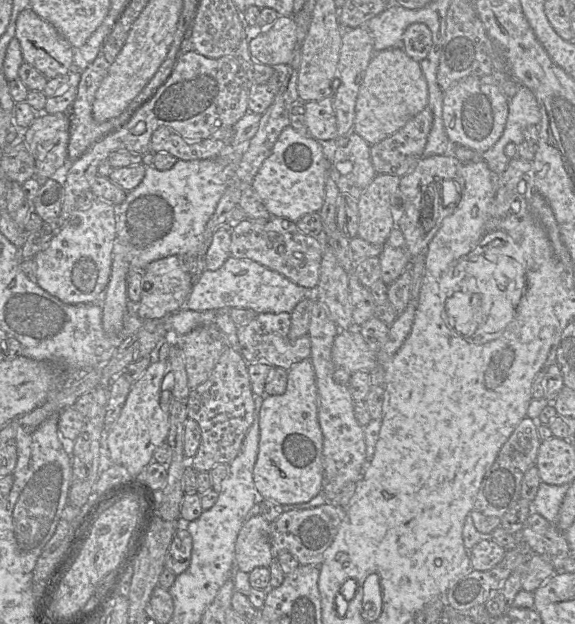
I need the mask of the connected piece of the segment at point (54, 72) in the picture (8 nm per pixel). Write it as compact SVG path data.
M30 7L17 17L15 38L20 43L24 62L38 70L47 80L67 75L74 68L74 48L53 25L38 16Z

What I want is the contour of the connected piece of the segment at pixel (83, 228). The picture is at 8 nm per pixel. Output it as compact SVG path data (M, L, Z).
M95 199L87 210L75 209L64 227L33 257L37 266L37 284L64 303L94 303L102 299L103 308L104 294L111 274L115 239L116 218L112 204Z

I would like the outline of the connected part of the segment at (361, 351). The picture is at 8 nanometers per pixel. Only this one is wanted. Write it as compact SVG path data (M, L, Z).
M358 326L338 331L332 346L332 360L336 368L351 373L371 371L377 365L377 355L358 332Z

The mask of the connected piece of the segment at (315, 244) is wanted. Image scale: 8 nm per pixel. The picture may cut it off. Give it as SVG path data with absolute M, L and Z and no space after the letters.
M277 217L268 220L245 219L234 224L230 242L231 256L250 259L278 272L301 287L315 290L322 261L322 246L316 237L302 234L294 222Z

